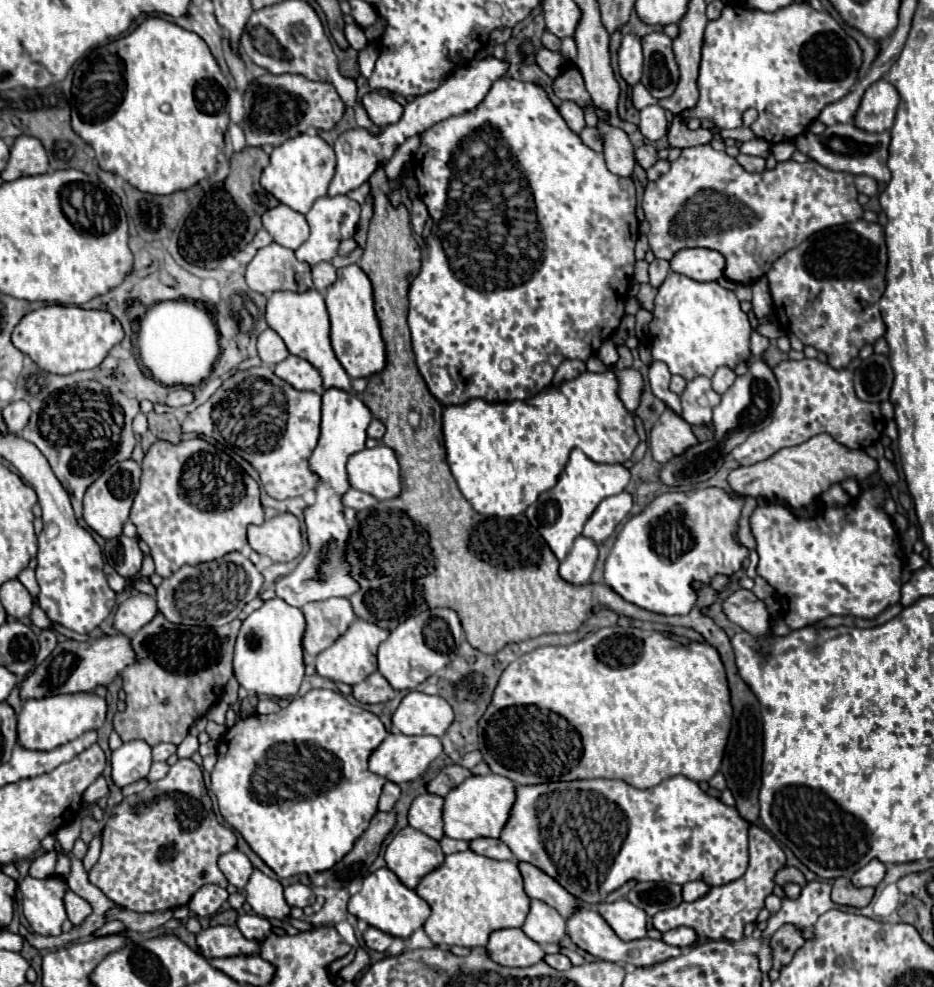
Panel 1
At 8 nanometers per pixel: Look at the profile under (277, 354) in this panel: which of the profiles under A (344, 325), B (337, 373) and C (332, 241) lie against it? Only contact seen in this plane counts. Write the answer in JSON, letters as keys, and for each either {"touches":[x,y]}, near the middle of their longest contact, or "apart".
{"A":"apart","B":{"touches":[281,338]},"C":"apart"}

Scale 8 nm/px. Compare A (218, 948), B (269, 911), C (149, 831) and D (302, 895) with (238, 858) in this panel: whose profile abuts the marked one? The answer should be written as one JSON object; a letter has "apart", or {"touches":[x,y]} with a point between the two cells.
{"A":"apart","B":{"touches":[248,880]},"C":{"touches":[220,868]},"D":"apart"}

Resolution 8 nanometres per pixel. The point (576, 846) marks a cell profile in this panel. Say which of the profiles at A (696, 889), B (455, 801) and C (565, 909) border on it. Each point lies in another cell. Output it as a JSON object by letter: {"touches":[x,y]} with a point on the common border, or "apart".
{"A":{"touches":[699,880]},"B":{"touches":[510,812]},"C":{"touches":[553,878]}}

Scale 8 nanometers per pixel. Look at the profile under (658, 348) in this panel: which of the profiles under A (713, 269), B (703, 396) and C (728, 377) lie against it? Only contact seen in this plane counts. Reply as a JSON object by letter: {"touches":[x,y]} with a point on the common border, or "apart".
{"A":{"touches":[691,277]},"B":{"touches":[698,376]},"C":{"touches":[719,367]}}

